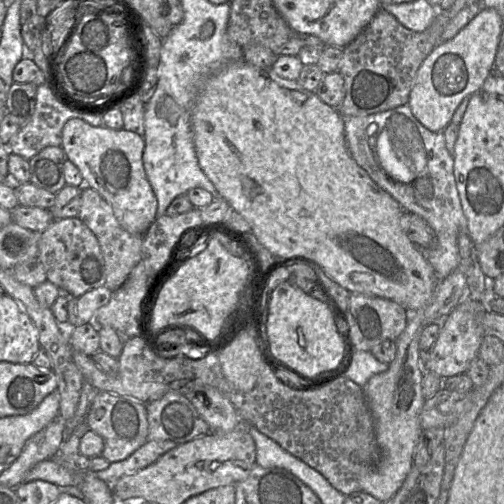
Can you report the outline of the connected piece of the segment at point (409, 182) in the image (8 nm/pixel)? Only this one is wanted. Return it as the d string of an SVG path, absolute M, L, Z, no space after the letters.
M408 104L369 115L342 117L346 145L352 158L382 189L399 202L404 211L420 215L432 227L435 236L430 246L419 248L433 267L437 279L444 279L460 263L458 235L461 231L468 230L454 177L454 157L446 147L443 132L427 129L413 115Z

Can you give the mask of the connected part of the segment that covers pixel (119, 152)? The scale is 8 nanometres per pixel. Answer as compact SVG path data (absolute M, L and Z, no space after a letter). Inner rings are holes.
M73 118L64 125L61 147L79 169L85 186L97 191L112 207L121 227L131 234L144 235L157 217L158 205L143 166L144 138L125 129L94 127Z

